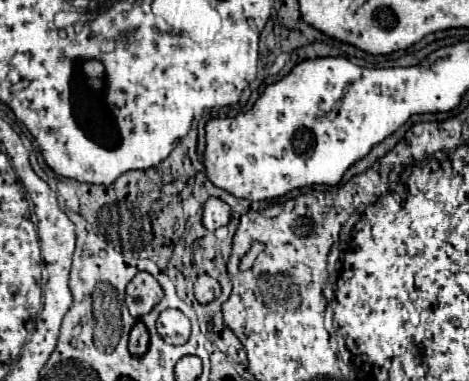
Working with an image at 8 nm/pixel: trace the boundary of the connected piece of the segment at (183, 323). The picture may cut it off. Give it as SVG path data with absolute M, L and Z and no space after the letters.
M165 309L157 319L159 335L171 345L183 345L191 335L191 323L179 309Z

